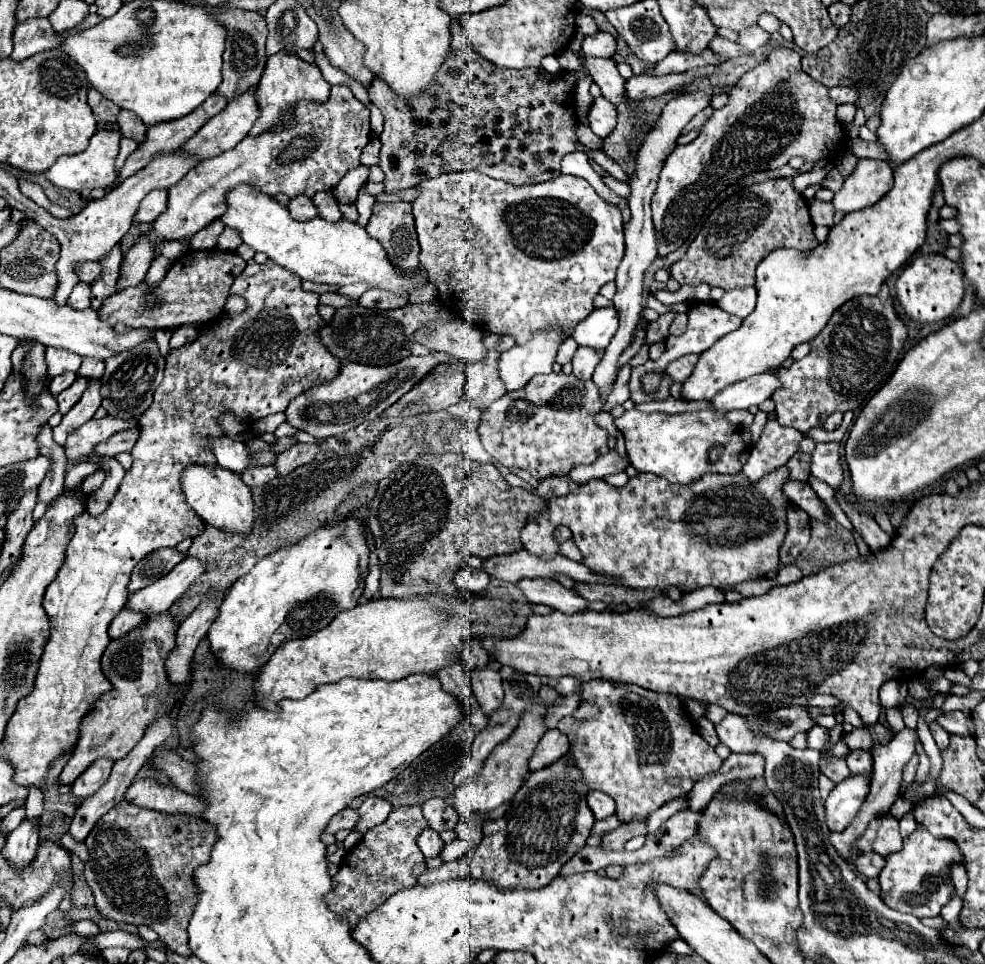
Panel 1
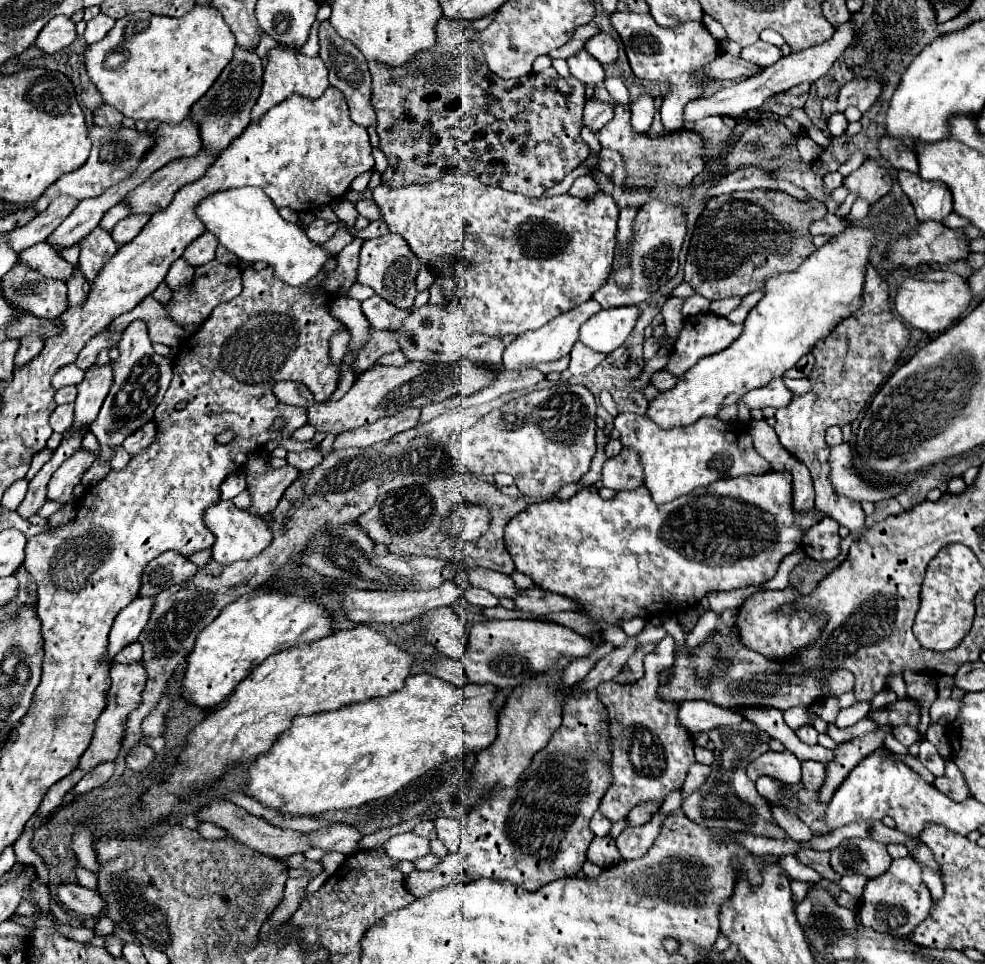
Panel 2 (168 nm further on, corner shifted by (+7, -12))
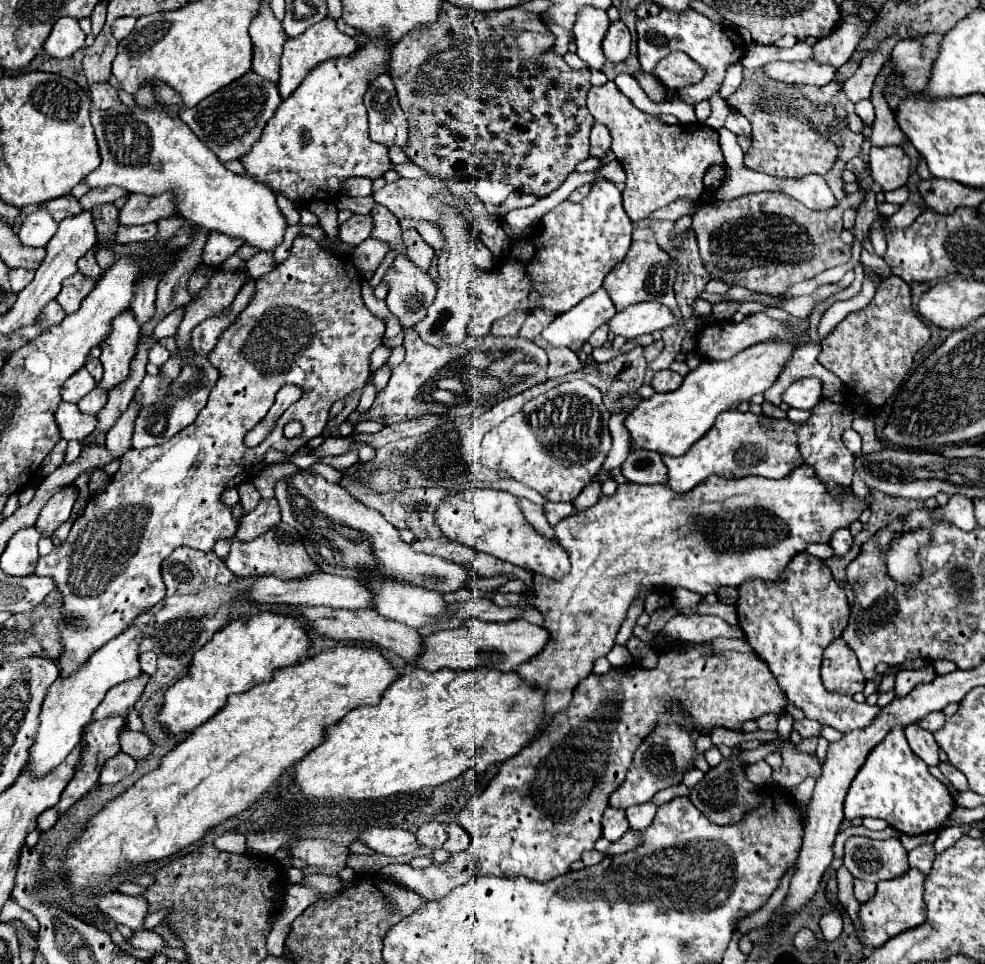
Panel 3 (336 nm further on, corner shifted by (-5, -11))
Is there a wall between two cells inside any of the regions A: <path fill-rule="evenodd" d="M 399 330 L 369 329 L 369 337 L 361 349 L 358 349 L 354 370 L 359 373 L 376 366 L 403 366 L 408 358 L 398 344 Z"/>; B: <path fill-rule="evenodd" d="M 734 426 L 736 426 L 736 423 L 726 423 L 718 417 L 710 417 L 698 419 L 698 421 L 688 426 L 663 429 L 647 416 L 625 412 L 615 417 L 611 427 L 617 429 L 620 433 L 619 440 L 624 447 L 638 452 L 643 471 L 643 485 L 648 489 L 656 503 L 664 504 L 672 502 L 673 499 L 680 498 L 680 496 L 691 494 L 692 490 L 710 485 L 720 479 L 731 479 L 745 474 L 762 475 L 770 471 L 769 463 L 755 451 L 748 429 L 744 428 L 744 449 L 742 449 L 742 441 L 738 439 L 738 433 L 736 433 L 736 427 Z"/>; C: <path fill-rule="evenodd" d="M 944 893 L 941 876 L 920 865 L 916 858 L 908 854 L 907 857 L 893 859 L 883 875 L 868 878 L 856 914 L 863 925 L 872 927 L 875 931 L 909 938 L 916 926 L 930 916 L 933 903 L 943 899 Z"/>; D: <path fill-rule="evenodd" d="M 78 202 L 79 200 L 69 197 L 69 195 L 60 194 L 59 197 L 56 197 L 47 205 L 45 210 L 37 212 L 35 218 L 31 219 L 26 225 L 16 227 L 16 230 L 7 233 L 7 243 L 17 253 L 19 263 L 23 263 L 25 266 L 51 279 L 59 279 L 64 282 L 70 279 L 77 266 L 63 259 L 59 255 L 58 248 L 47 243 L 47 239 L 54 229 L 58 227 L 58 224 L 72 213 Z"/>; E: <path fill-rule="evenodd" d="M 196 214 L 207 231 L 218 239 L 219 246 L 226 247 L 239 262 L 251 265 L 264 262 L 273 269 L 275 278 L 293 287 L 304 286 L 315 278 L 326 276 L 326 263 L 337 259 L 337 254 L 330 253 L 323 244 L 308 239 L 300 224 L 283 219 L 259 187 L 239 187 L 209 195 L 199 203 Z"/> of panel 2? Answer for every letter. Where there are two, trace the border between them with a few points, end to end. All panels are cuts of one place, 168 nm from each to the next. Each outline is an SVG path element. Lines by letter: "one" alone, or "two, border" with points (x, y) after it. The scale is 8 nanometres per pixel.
A: two, border (399, 350), (384, 354), (375, 363), (377, 365)
B: one
C: two, border (923, 866), (922, 880), (930, 896), (935, 901)
D: two, border (46, 241), (36, 242), (17, 254)
E: one

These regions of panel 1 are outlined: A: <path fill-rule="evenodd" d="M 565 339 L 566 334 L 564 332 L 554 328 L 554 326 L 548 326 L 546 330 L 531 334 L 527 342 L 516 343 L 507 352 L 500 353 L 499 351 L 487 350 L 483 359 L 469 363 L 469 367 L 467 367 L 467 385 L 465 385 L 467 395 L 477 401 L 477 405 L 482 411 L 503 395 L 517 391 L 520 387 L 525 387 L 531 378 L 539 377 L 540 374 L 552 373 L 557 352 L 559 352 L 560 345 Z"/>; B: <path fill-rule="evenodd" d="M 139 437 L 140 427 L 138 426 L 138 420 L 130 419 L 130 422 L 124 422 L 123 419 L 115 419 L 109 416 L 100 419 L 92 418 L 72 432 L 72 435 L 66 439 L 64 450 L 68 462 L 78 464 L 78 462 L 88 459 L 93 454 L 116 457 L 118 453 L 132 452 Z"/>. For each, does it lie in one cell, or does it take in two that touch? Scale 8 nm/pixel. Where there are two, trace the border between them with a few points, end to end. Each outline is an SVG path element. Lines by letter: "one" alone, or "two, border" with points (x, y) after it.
A: two, border (501, 353), (497, 363), (498, 376), (502, 380), (507, 392)
B: two, border (137, 426), (134, 425), (115, 431), (94, 447), (94, 453)

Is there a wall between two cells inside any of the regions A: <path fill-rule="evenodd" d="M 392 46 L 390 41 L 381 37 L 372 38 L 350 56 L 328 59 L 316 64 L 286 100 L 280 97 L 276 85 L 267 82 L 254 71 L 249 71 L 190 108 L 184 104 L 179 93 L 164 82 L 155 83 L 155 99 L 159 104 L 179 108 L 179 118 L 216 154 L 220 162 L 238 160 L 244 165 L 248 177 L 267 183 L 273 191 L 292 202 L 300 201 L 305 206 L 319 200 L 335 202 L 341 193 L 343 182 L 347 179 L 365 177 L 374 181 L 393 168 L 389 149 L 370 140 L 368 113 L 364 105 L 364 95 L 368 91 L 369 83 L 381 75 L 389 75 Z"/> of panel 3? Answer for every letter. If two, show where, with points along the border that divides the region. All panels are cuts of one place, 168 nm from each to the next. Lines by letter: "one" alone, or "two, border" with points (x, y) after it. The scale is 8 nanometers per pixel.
A: two, border (283, 100), (267, 120), (259, 138), (249, 151), (238, 160)

